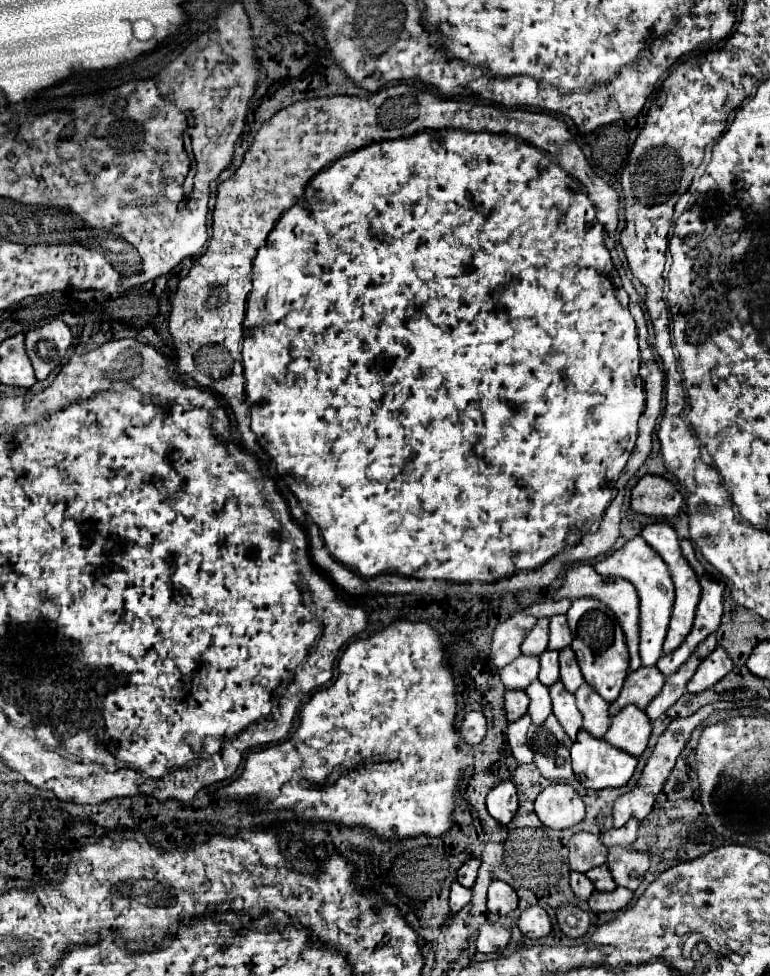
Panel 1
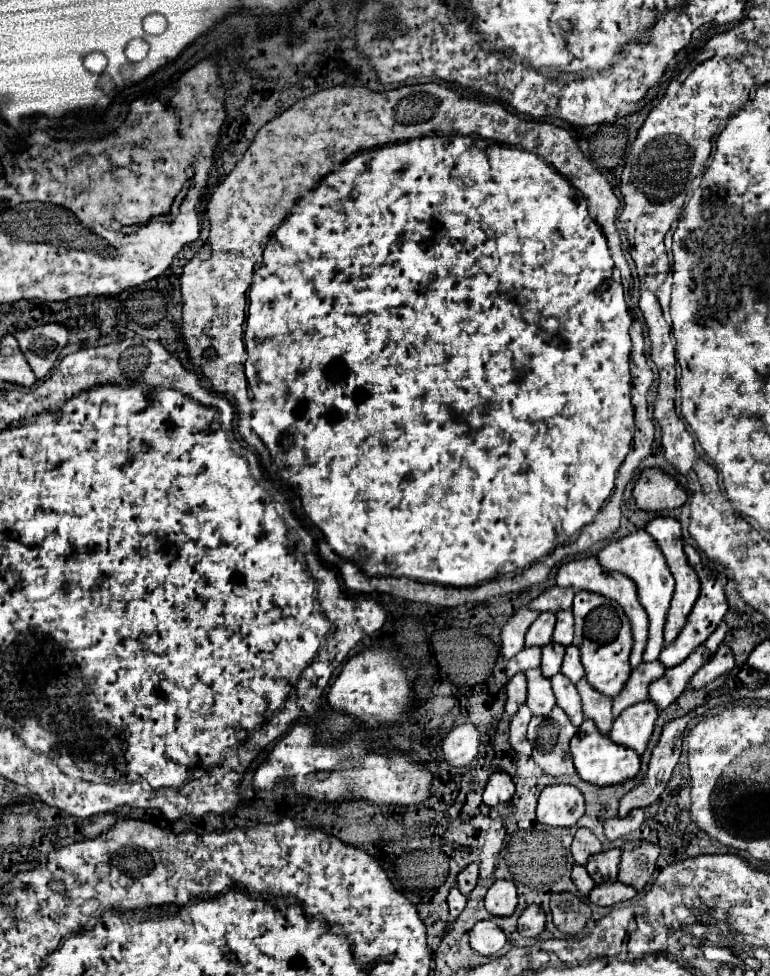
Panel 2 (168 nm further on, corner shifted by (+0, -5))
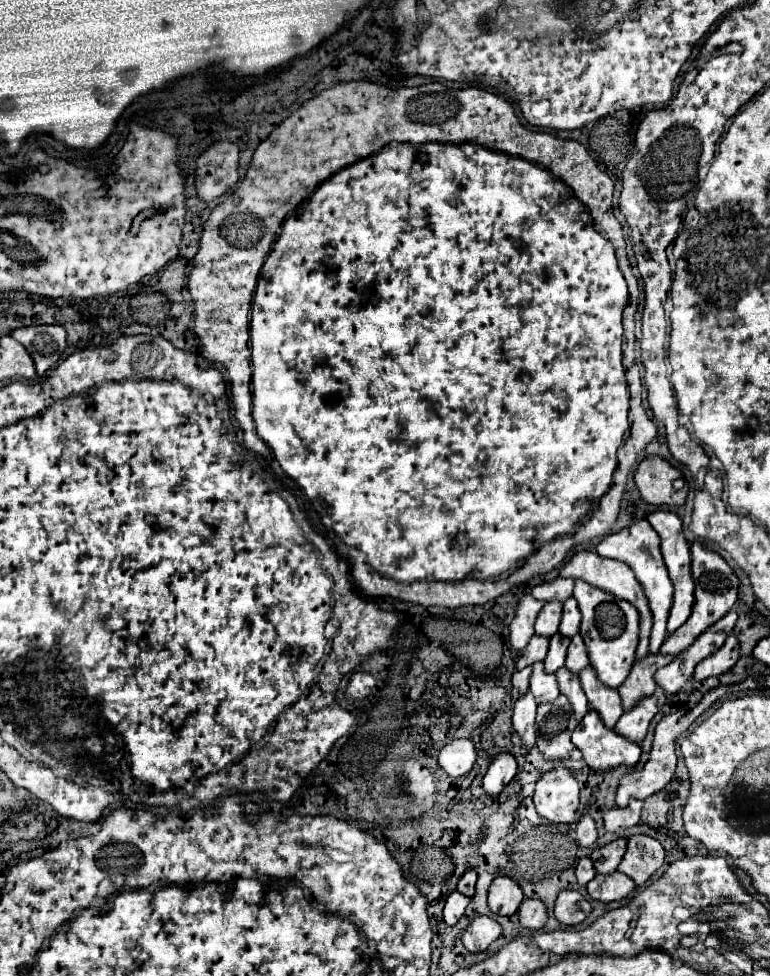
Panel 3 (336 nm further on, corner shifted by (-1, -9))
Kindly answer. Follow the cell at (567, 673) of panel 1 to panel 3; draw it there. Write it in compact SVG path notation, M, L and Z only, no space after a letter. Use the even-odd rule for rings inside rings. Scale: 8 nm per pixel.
M573 636L571 644L569 644L569 652L567 652L567 660L565 660L565 668L573 674L579 674L585 666L589 664L587 660L587 652L585 652L585 644L581 640L581 636Z

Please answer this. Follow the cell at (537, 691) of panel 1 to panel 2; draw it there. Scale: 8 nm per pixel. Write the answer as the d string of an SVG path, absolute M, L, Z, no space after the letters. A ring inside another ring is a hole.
M540 668L528 670L526 678L528 678L528 698L526 698L528 708L532 710L534 716L548 714L554 708L554 704L556 704L550 680L542 676Z

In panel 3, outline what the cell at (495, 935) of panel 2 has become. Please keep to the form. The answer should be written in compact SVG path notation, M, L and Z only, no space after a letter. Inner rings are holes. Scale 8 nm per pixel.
M477 916L465 928L461 940L469 952L485 952L501 936L501 932L503 930L497 920L493 920L489 916Z

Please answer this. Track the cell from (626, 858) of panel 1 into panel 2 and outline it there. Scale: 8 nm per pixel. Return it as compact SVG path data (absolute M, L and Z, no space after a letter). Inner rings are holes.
M630 840L622 846L622 860L618 880L634 886L638 892L644 890L652 872L656 870L656 858L660 848L646 840Z

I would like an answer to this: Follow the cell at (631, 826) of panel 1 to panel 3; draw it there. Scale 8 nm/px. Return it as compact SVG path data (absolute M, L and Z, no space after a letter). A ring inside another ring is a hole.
M631 800L627 808L605 810L605 814L603 814L605 832L617 834L617 832L621 832L625 828L631 828L631 826L639 824L639 814L641 814L641 802L639 800Z

